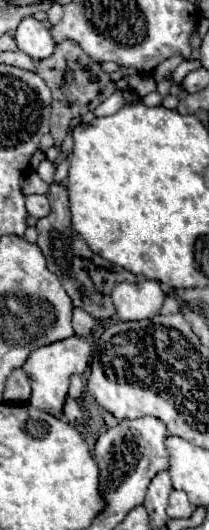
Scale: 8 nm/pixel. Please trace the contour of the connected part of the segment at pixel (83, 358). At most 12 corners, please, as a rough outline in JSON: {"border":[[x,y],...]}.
{"border":[[81,336],[37,348],[23,366],[29,404],[59,418],[69,378],[85,372]]}

